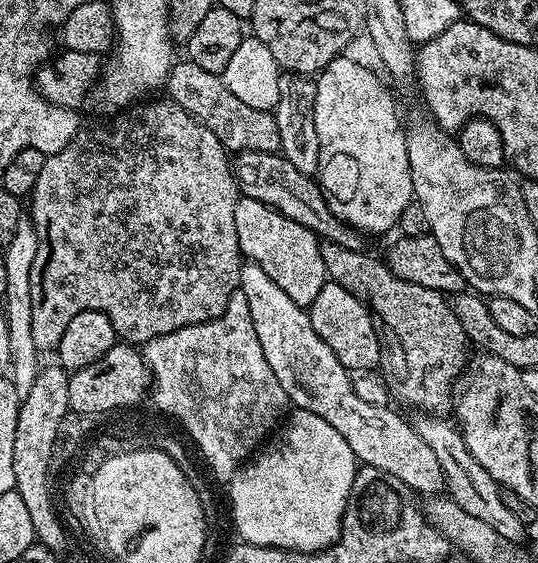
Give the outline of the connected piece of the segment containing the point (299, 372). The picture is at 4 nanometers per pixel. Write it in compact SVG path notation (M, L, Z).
M249 261L241 264L238 289L248 300L252 322L264 356L284 388L289 402L295 408L308 410L319 418L325 419L326 423L334 427L338 435L342 435L342 439L348 442L361 464L378 467L379 470L386 471L386 475L394 475L394 479L402 479L402 483L406 483L406 487L410 487L413 494L436 495L445 488L444 472L442 467L438 467L438 459L434 457L434 451L430 451L430 447L423 442L422 437L413 431L409 418L399 417L391 406L370 405L356 395L349 370L334 355L334 351L331 351L330 347L327 347L326 343L319 338L303 306L294 303L286 291L266 275L262 267Z

